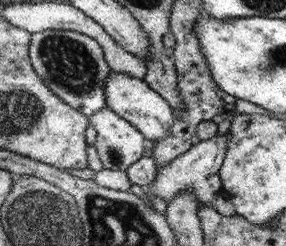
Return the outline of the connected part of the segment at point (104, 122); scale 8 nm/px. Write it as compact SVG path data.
M110 108L91 117L96 130L96 151L104 169L126 171L144 155L146 136L123 116Z

